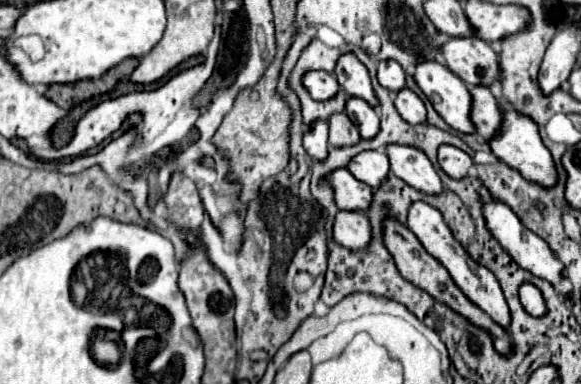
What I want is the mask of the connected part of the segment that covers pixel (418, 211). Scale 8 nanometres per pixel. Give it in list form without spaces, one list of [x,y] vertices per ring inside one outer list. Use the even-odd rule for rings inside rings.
[[[413,202],[411,210],[409,210],[409,218],[407,218],[407,228],[419,238],[419,242],[423,244],[423,248],[447,268],[447,272],[451,274],[451,278],[455,280],[455,284],[461,288],[461,292],[473,304],[477,304],[485,314],[489,314],[499,326],[509,328],[511,316],[509,316],[509,308],[507,308],[507,302],[503,298],[503,292],[501,292],[501,286],[499,286],[497,278],[491,274],[491,270],[479,266],[467,254],[467,250],[457,242],[457,238],[453,236],[453,232],[445,224],[445,220],[443,220],[443,216],[441,216],[441,212],[437,208],[433,208],[433,206],[425,204],[425,202]]]

